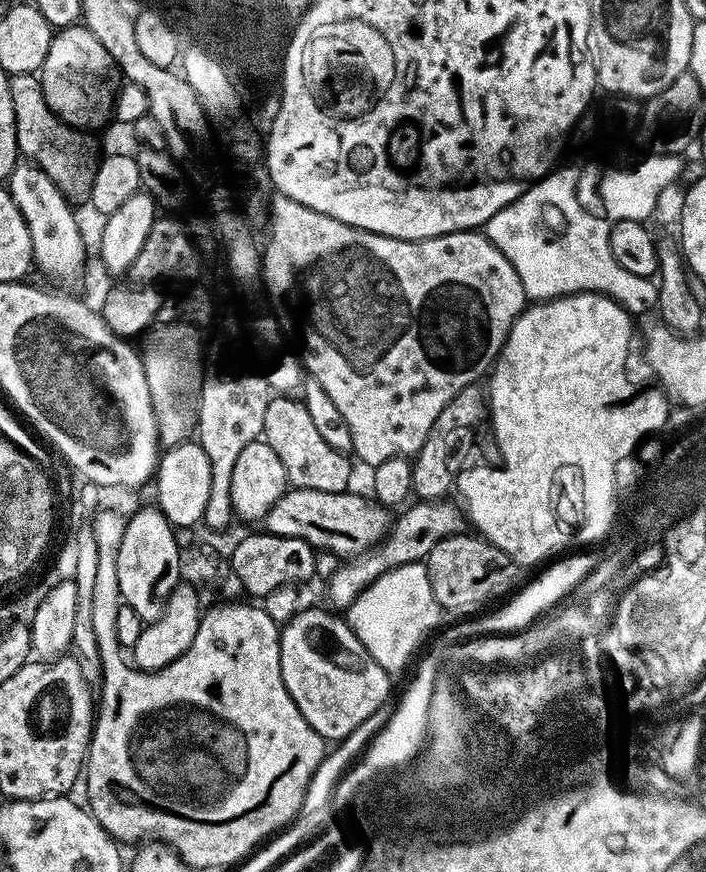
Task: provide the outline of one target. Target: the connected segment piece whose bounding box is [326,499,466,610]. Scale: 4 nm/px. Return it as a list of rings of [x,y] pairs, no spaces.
[[[447,499],[409,503],[403,509],[405,512],[393,519],[391,528],[380,543],[374,545],[369,552],[345,559],[340,569],[334,575],[327,577],[328,600],[333,604],[329,605],[336,610],[347,610],[356,601],[358,594],[371,586],[382,574],[403,564],[419,564],[427,561],[432,555],[434,546],[438,546],[442,538],[461,535],[466,528],[466,517],[457,505],[455,508],[448,503]]]

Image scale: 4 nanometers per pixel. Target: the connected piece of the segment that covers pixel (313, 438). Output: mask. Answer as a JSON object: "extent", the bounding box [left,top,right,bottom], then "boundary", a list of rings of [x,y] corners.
{"extent":[263,395,353,492],"boundary":[[[273,395],[266,406],[263,440],[286,466],[286,478],[293,488],[346,492],[353,461],[330,446],[314,426],[306,406],[291,396]]]}

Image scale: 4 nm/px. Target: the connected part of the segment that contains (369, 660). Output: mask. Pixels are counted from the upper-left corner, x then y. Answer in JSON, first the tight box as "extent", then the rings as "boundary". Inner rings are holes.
{"extent":[280,608,392,742],"boundary":[[[308,608],[305,610],[305,612],[300,612],[297,614],[297,616],[292,616],[288,620],[288,625],[285,623],[283,627],[281,627],[280,630],[280,665],[282,666],[282,682],[286,682],[286,690],[290,694],[290,698],[294,698],[294,702],[298,706],[298,710],[302,710],[302,718],[306,718],[306,722],[310,722],[310,726],[315,730],[315,732],[319,735],[324,737],[325,741],[328,742],[339,742],[346,737],[358,726],[362,725],[362,722],[364,722],[366,719],[370,718],[370,714],[373,714],[380,706],[382,706],[383,703],[386,703],[390,700],[390,694],[388,694],[388,691],[391,690],[392,684],[390,681],[390,674],[385,668],[382,666],[378,666],[378,662],[374,662],[374,658],[372,655],[369,654],[369,652],[366,650],[366,646],[362,646],[362,642],[358,637],[354,634],[354,630],[350,625],[348,624],[347,619],[343,615],[337,614],[335,611],[327,610],[328,612],[323,612],[320,608]]]}

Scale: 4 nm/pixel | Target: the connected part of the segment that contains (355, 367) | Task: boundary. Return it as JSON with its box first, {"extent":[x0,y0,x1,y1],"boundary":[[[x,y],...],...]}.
{"extent":[262,194,526,465],"boundary":[[[276,194],[273,200],[270,200],[270,208],[272,204],[272,217],[268,220],[268,241],[262,244],[262,284],[266,289],[267,299],[272,299],[271,307],[274,309],[275,315],[278,317],[279,323],[282,325],[283,331],[292,335],[292,340],[296,343],[295,351],[298,353],[298,359],[307,375],[313,376],[318,380],[318,384],[322,386],[322,390],[330,396],[330,400],[338,408],[342,417],[346,420],[350,428],[350,437],[353,438],[353,448],[355,459],[362,463],[370,463],[372,465],[381,464],[387,460],[392,460],[396,456],[405,458],[415,457],[416,452],[422,446],[422,442],[426,442],[426,434],[430,434],[430,426],[434,426],[434,418],[438,418],[438,414],[442,414],[442,410],[450,402],[450,398],[454,398],[460,393],[467,384],[477,383],[481,379],[480,375],[487,373],[489,369],[495,365],[502,346],[506,342],[506,338],[512,329],[512,323],[520,317],[521,312],[526,307],[526,297],[524,287],[518,278],[518,270],[514,270],[514,266],[510,266],[510,262],[506,258],[506,254],[502,254],[502,250],[498,250],[498,246],[494,246],[494,242],[490,242],[483,231],[469,230],[466,232],[451,232],[445,236],[435,236],[434,238],[426,238],[425,240],[399,240],[398,238],[390,238],[382,234],[374,234],[367,232],[361,228],[350,226],[346,222],[338,222],[338,218],[330,218],[326,214],[318,214],[318,210],[310,210],[306,206],[302,206],[302,202],[294,202],[289,200],[283,194]]]}

